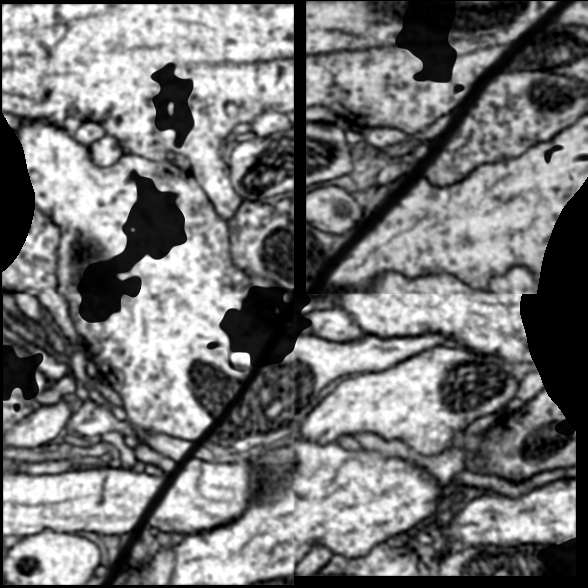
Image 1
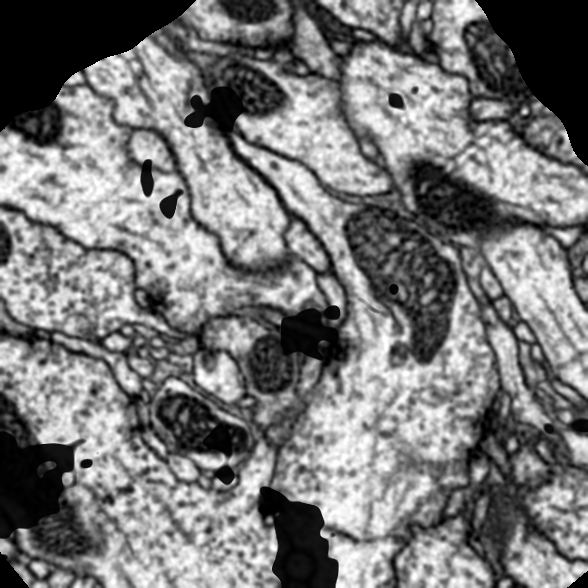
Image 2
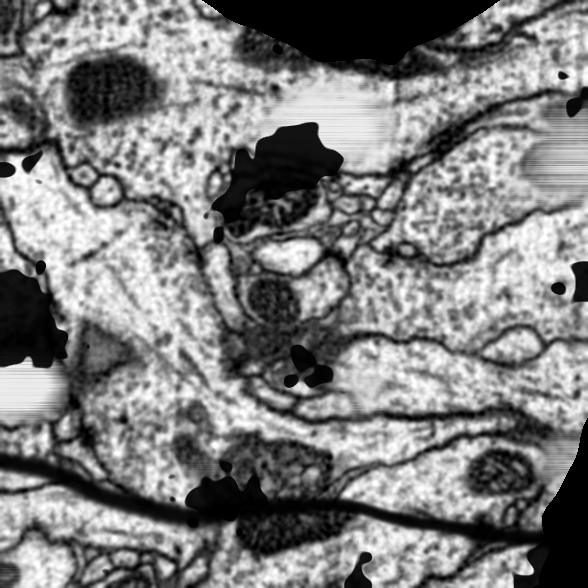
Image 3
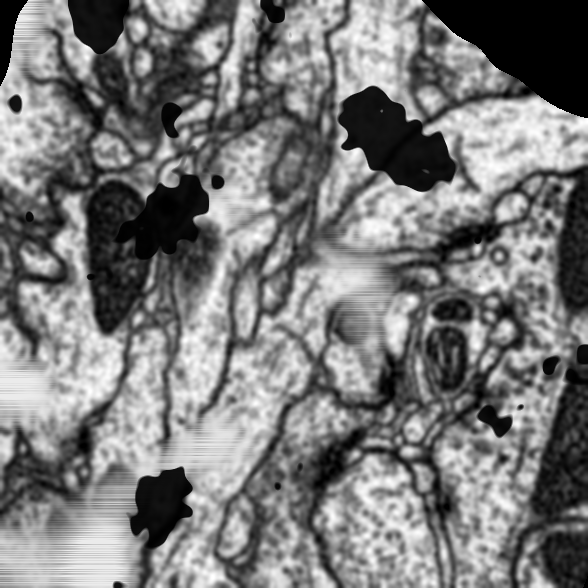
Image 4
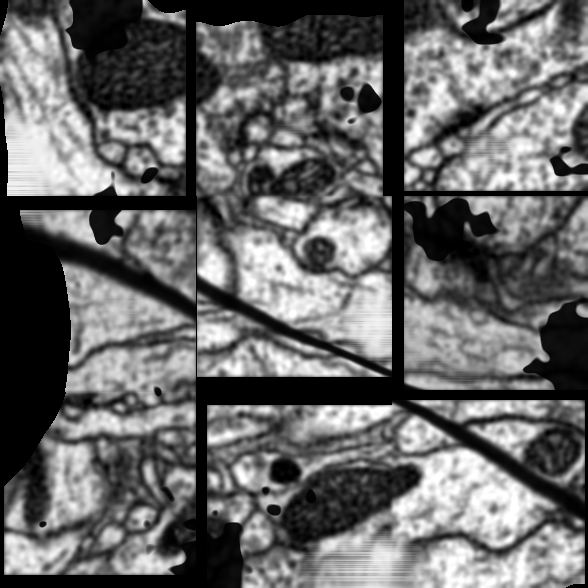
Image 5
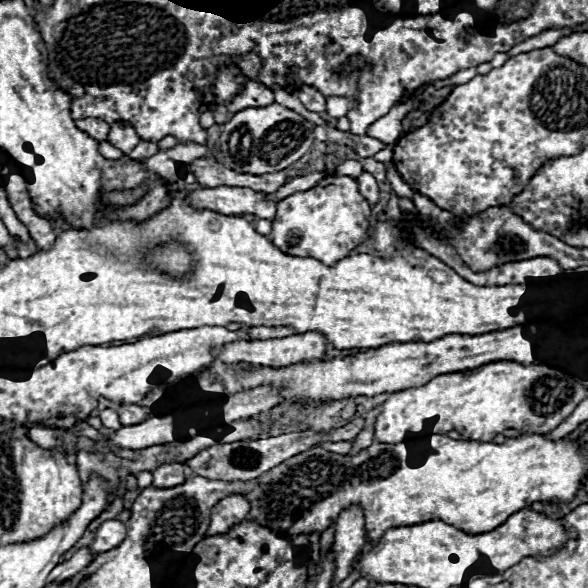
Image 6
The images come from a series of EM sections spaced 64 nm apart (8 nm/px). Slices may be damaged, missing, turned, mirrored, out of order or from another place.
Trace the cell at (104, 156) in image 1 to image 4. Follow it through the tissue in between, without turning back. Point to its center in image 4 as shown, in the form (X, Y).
(514, 205)

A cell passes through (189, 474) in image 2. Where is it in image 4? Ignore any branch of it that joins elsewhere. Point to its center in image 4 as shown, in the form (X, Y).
(503, 332)

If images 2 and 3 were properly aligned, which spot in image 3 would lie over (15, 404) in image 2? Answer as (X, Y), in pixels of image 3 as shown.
(409, 79)

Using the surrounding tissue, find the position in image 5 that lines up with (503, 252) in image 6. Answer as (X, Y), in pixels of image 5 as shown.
(539, 293)

